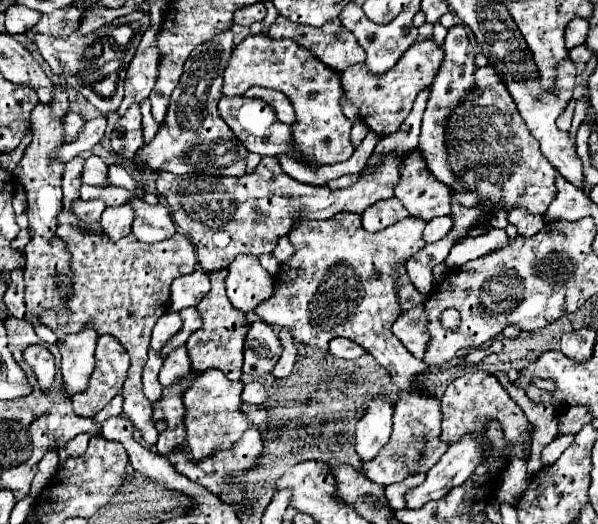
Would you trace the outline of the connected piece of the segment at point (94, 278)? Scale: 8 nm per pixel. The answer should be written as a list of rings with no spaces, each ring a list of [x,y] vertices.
[[[58,226],[56,234],[66,240],[72,254],[74,296],[70,298],[66,310],[40,314],[40,320],[58,336],[78,332],[84,324],[92,322],[98,334],[110,334],[120,340],[120,344],[132,358],[128,376],[122,386],[122,412],[142,434],[142,438],[154,444],[158,434],[154,430],[154,424],[150,424],[152,406],[142,394],[142,366],[148,358],[150,332],[156,320],[168,310],[172,280],[196,270],[194,246],[182,232],[176,232],[176,236],[154,244],[138,242],[132,234],[120,238],[118,242],[110,242],[108,238],[102,238],[100,234],[94,234],[80,226]]]

